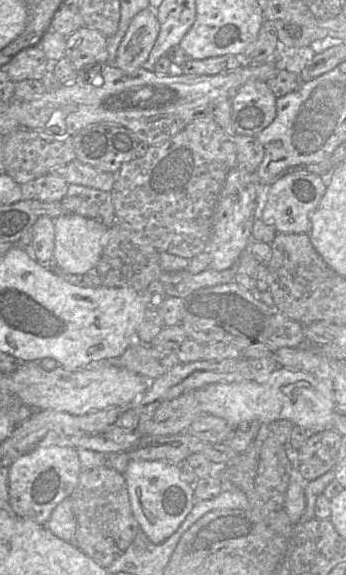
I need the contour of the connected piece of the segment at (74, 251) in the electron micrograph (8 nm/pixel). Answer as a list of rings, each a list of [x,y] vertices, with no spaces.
[[[61,214],[54,219],[53,263],[66,272],[84,275],[95,268],[101,253],[101,238],[108,228],[99,219]]]

